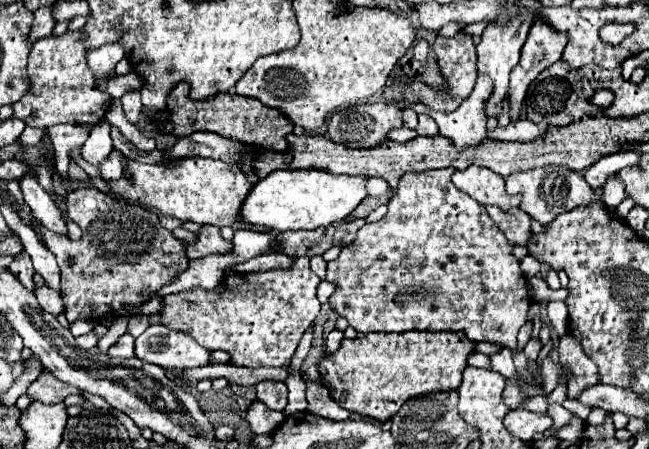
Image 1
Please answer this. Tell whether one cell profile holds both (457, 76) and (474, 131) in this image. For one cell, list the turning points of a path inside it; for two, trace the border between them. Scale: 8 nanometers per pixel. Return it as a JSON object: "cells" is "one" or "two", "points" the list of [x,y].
{"cells":"two","points":[[421,104],[437,112],[449,113],[457,110],[460,103],[465,98],[468,98],[468,95],[471,95],[478,75]]}

